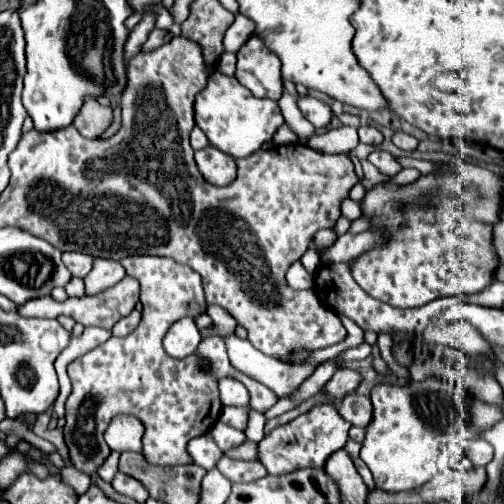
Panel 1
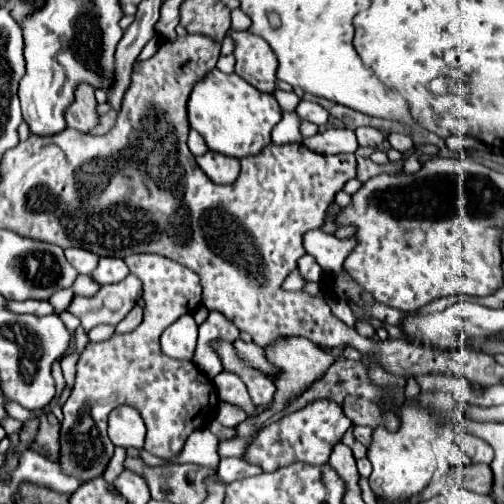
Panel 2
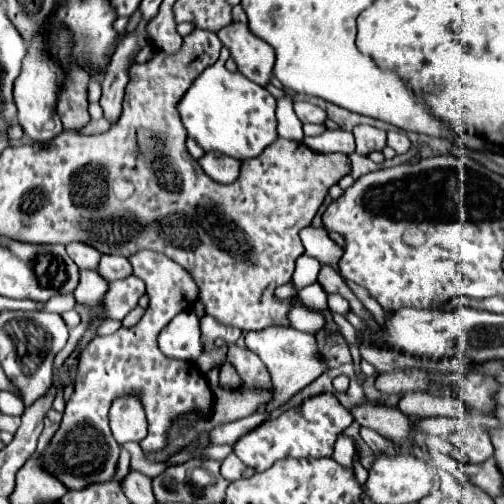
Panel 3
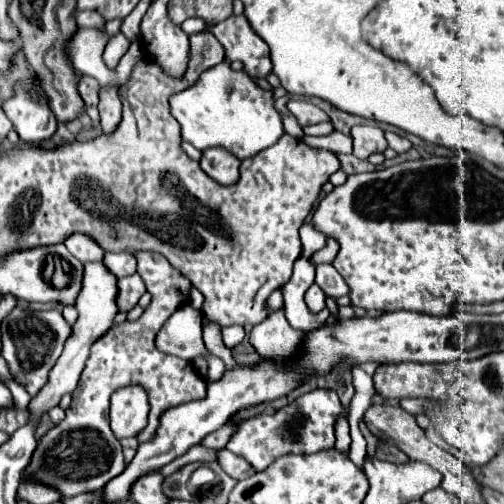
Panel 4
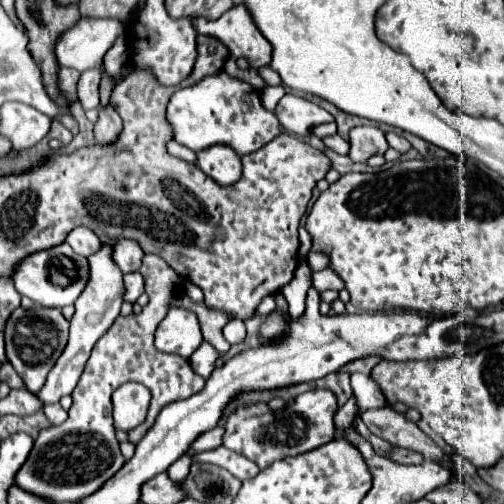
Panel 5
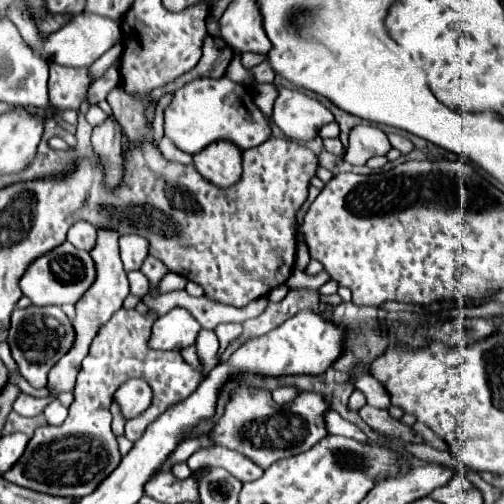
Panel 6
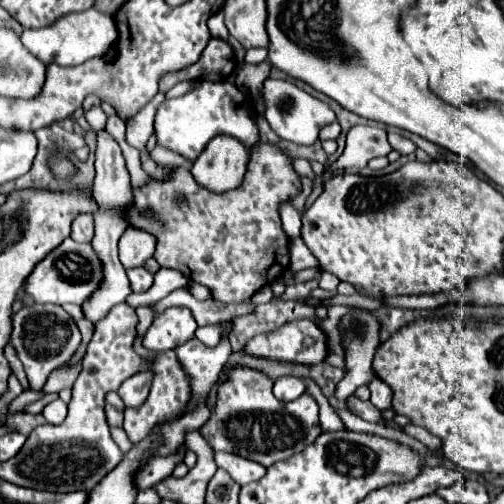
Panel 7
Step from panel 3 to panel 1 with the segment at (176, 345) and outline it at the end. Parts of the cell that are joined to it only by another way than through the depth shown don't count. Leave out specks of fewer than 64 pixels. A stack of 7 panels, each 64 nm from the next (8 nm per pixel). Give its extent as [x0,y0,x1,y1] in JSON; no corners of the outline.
[164,318,202,358]

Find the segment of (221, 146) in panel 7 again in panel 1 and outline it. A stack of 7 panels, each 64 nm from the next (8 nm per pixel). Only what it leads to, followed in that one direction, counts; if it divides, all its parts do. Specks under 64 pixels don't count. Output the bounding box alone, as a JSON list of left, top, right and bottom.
[194,146,236,186]

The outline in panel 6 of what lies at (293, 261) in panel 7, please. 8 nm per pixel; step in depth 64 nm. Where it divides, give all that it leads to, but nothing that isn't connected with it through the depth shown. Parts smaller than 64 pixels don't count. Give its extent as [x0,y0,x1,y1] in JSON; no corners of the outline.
[296,240,310,270]

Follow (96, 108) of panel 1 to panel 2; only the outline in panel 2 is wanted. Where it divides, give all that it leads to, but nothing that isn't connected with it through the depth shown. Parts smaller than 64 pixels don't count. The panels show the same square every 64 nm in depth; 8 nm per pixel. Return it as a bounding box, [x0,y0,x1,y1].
[66,84,100,134]

